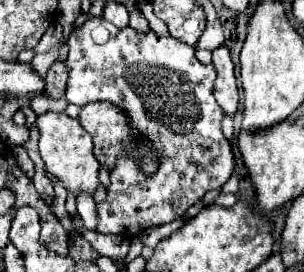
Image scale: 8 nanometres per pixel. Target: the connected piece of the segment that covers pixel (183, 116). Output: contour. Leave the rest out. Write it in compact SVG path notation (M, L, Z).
M91 17L87 19L81 27L75 27L73 33L69 35L67 39L67 45L69 45L69 55L65 59L65 65L67 65L67 71L69 71L69 77L67 77L67 93L65 93L65 99L69 103L75 103L75 105L87 105L87 103L93 103L93 101L109 101L113 105L117 105L119 109L123 109L129 117L131 117L131 125L139 129L141 135L149 137L153 141L153 147L155 151L161 155L159 161L159 169L157 173L153 173L151 177L145 177L137 165L137 159L133 157L123 157L117 161L117 167L113 169L111 173L111 185L107 187L107 201L103 205L97 205L97 211L99 211L99 225L97 225L97 231L99 233L115 233L115 235L125 235L125 237L131 237L131 235L137 235L149 227L155 227L155 225L163 225L163 223L171 223L175 219L179 219L187 207L195 205L197 201L201 201L201 197L207 193L207 191L213 191L213 189L221 189L223 183L231 177L233 173L233 151L231 151L231 145L227 141L227 137L221 133L221 117L223 117L223 109L217 105L215 97L213 97L213 87L215 87L215 67L213 65L203 65L195 59L195 49L185 45L183 41L179 39L173 39L173 37L159 37L155 35L153 31L149 33L137 33L135 29L131 27L125 27L125 29L117 29L113 23L105 21L103 17Z

